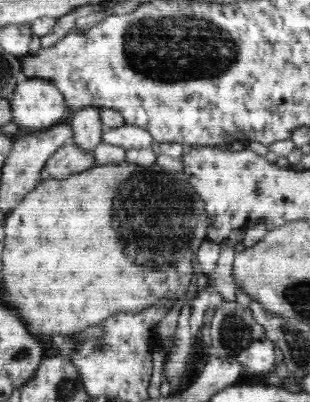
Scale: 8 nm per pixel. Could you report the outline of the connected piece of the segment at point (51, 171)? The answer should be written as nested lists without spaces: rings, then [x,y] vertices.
[[[67,141],[63,147],[59,147],[41,169],[41,179],[47,178],[67,179],[71,174],[81,173],[91,168],[95,163],[94,152],[87,152],[73,142]]]

